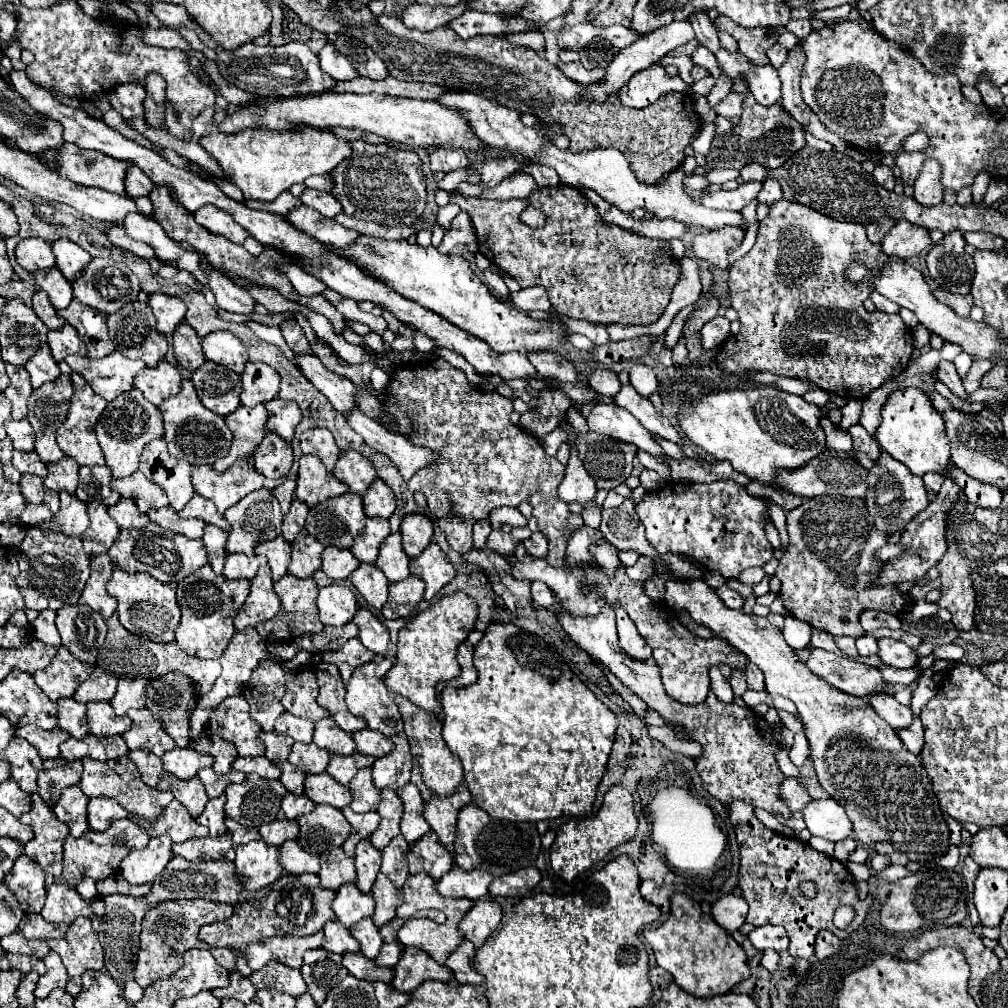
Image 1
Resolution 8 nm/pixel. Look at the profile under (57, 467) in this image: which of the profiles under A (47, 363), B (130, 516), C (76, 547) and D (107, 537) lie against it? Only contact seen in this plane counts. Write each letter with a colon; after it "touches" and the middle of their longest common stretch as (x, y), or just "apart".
A: apart
B: apart
C: apart
D: apart

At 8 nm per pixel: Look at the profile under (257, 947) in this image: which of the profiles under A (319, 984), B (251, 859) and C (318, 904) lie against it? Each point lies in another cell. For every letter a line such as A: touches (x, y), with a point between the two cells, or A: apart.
A: touches (304, 952)
B: apart
C: touches (280, 935)

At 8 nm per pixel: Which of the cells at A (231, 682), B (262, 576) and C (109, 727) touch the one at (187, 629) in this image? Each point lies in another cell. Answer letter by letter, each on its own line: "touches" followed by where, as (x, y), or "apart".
A: touches (227, 645)
B: touches (241, 605)
C: apart

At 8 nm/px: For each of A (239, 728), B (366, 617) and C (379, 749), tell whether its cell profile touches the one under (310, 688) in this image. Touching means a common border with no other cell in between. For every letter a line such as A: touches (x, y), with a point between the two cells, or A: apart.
A: apart
B: apart
C: apart

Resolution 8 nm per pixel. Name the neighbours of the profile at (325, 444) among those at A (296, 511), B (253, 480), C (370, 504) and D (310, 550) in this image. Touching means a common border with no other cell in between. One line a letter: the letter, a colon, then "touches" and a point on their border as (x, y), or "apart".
A: apart
B: apart
C: apart
D: apart

